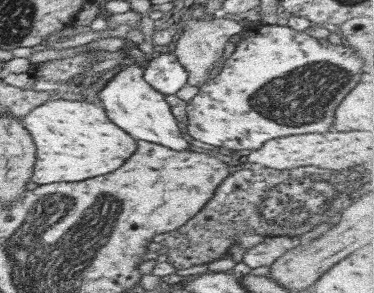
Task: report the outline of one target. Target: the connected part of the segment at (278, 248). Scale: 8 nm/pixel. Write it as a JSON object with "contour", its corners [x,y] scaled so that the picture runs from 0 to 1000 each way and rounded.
{"contour":[[[711,809],[701,829],[655,850],[647,891],[666,918],[687,911],[719,911],[754,863],[802,833],[802,816],[781,809]]]}

